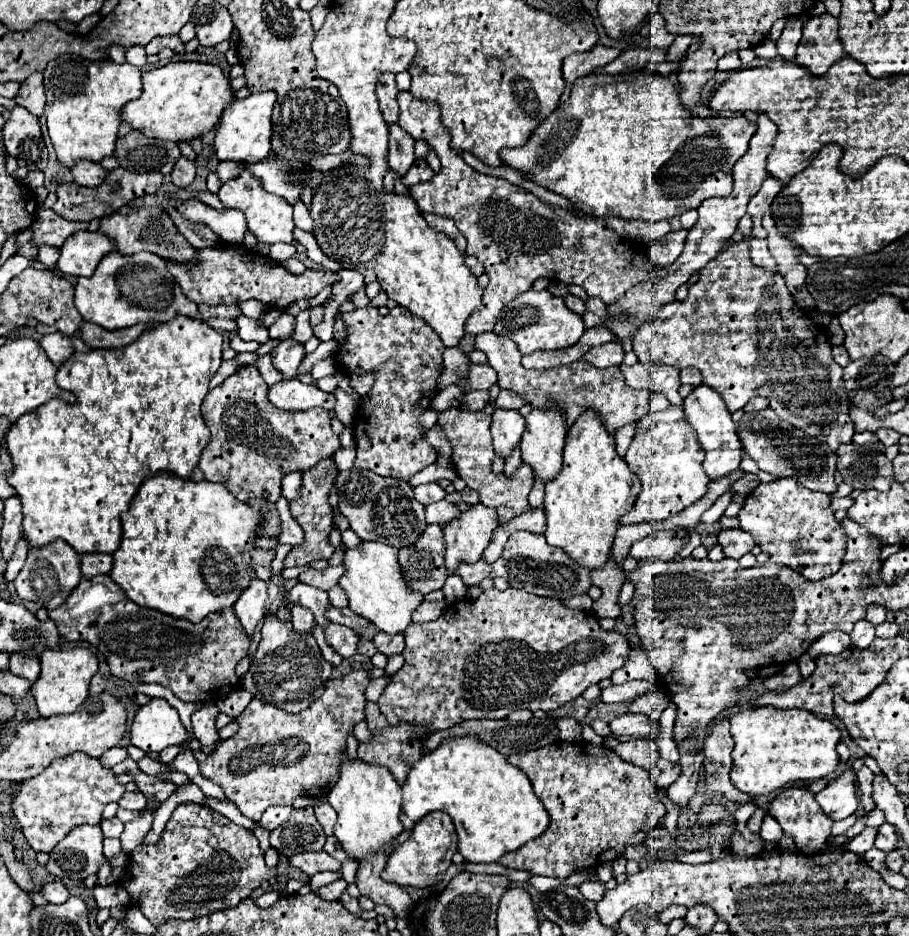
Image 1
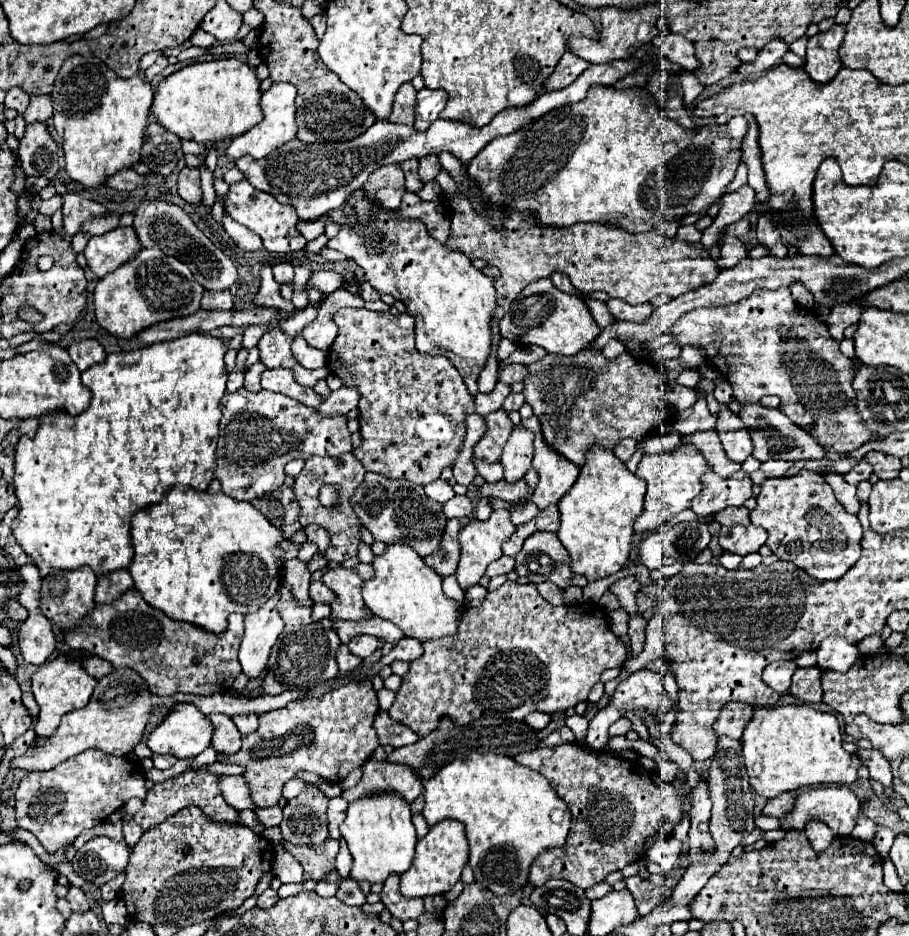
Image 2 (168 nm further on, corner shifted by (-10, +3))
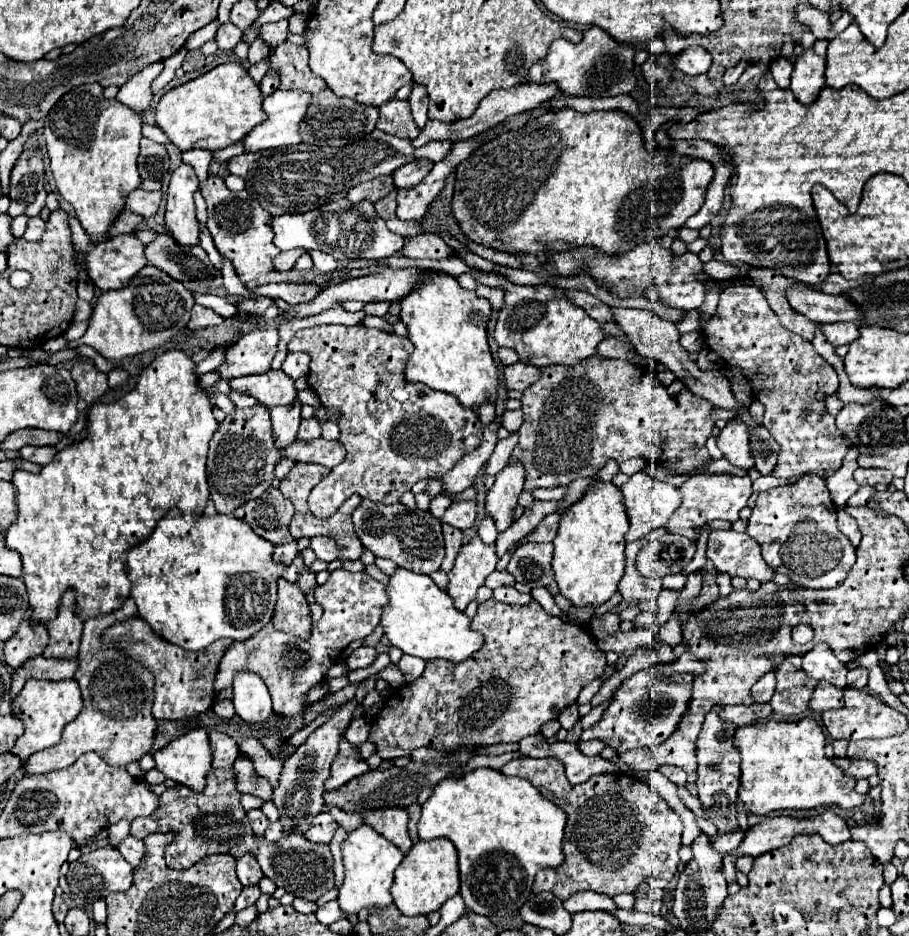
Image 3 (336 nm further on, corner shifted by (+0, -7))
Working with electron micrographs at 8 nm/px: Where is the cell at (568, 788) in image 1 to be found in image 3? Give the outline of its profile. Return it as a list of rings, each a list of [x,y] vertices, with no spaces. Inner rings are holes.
[[[514,758],[500,770],[506,776],[518,776],[536,786],[544,798],[560,806],[568,814],[568,826],[564,834],[564,854],[566,860],[558,870],[544,870],[536,874],[532,892],[552,892],[560,900],[580,892],[594,890],[598,894],[614,898],[622,892],[634,892],[646,878],[664,878],[670,880],[680,864],[678,850],[682,848],[682,820],[680,816],[664,802],[664,798],[646,782],[626,774],[598,774],[588,778],[584,784],[570,784],[564,774],[564,764],[556,758]]]

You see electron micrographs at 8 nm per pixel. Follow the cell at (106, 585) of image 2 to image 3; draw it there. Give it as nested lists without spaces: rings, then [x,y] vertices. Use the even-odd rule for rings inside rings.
[[[128,598],[120,612],[112,612],[108,616],[100,616],[100,620],[88,620],[84,624],[78,670],[74,674],[74,680],[78,682],[84,698],[84,708],[74,724],[64,728],[60,744],[30,756],[28,764],[22,768],[26,774],[46,774],[52,770],[68,768],[86,752],[96,752],[110,766],[126,766],[130,762],[138,762],[144,754],[150,752],[158,728],[152,716],[154,676],[138,660],[132,660],[126,652],[116,648],[116,644],[102,642],[102,632],[106,628],[118,622],[126,622],[134,616],[138,616],[138,608],[134,600]]]

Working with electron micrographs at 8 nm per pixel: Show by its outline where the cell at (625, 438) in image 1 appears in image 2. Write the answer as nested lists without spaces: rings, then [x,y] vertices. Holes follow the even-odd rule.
[[[622,440],[618,446],[614,446],[614,454],[622,460],[622,462],[628,462],[630,460],[630,456],[634,454],[634,450],[636,450],[636,440]]]

